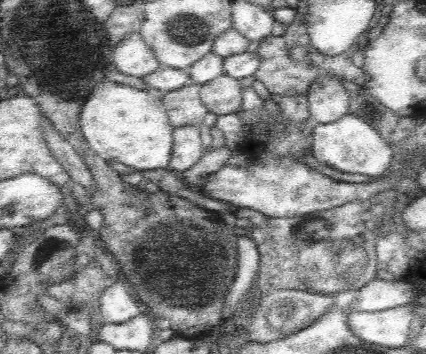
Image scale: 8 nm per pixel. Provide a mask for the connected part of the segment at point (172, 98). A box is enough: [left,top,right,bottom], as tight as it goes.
[162,79,208,127]

